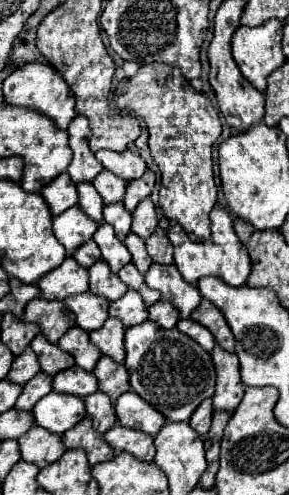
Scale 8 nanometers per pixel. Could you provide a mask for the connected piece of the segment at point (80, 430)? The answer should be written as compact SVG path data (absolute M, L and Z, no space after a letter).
M89 417L79 421L71 431L63 433L63 445L67 449L83 449L91 467L101 461L109 461L115 455L113 449L103 441L103 435L93 431Z

